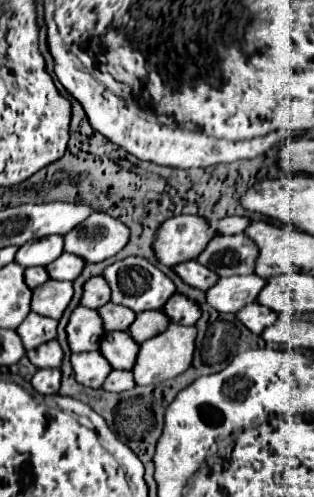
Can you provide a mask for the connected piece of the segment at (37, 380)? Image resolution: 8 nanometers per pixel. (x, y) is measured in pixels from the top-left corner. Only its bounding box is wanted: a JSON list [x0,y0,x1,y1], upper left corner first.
[32,369,60,395]

